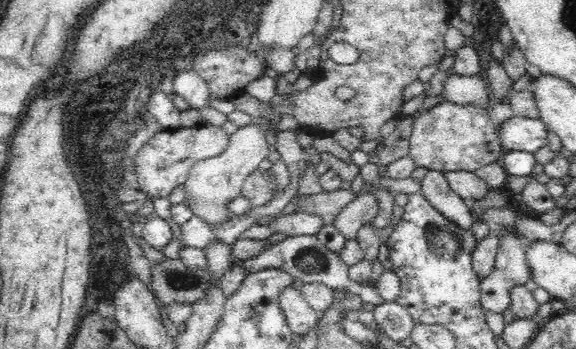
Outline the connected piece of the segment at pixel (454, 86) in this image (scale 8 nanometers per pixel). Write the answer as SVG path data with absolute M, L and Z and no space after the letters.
M453 71L444 79L443 85L446 99L457 105L488 107L489 93L479 74L461 76Z

